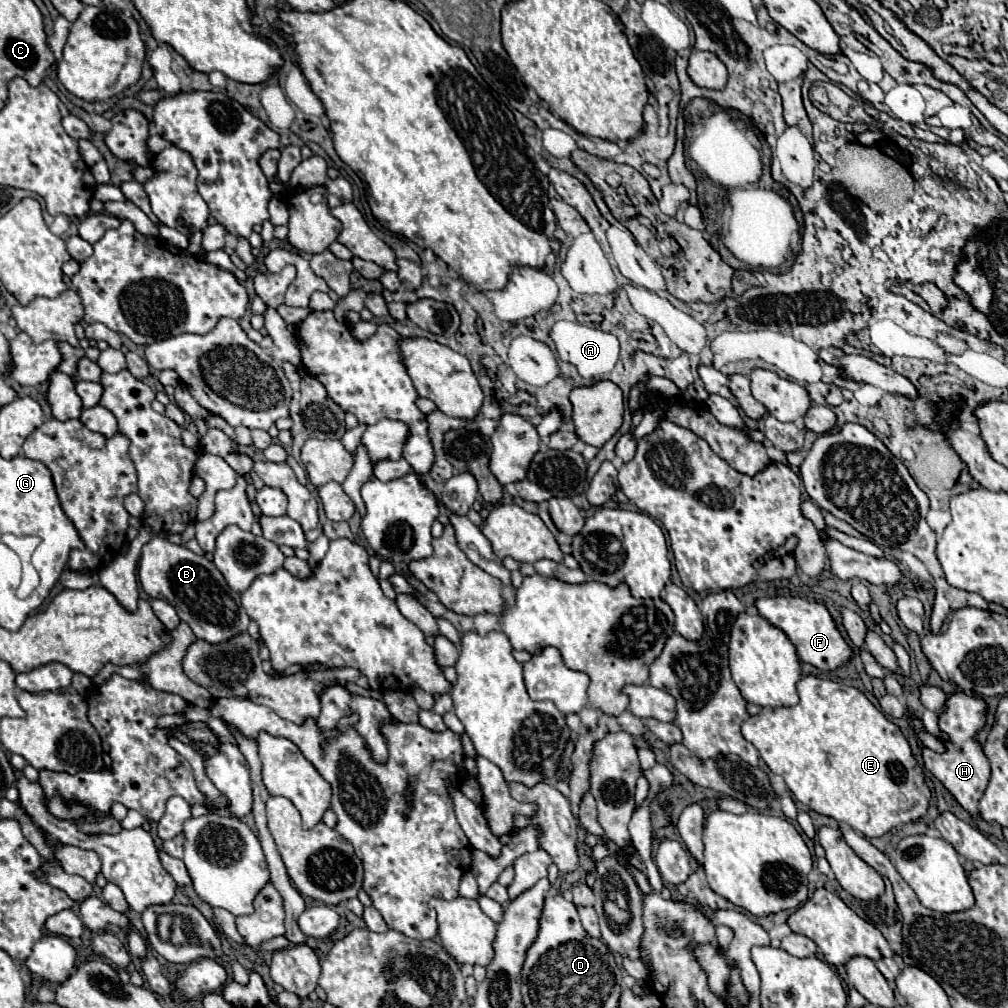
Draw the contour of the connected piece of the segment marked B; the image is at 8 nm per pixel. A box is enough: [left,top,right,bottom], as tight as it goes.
[138,536,250,644]

